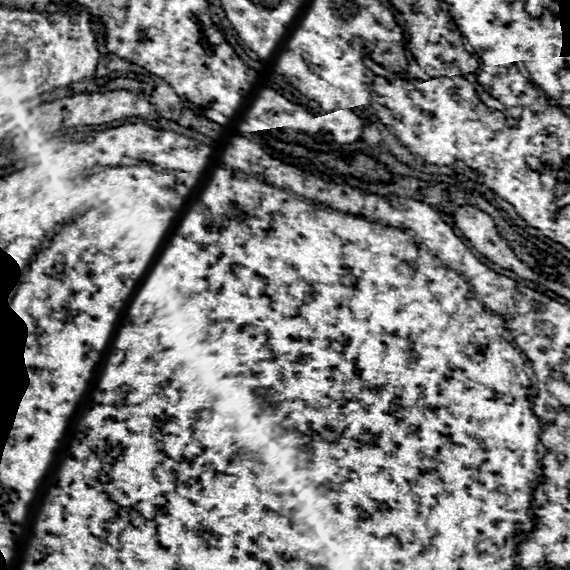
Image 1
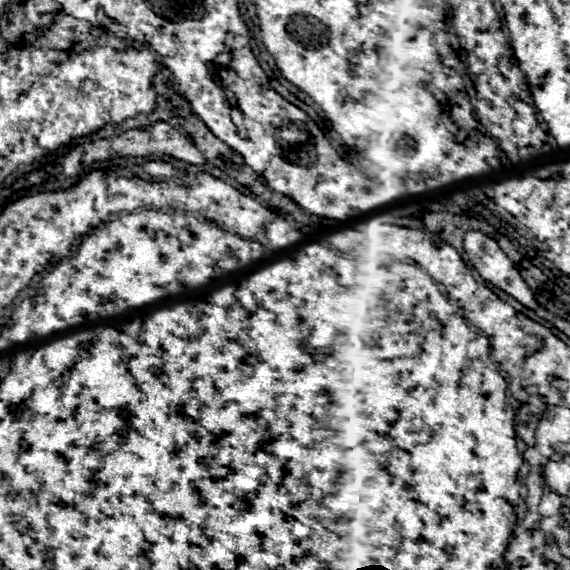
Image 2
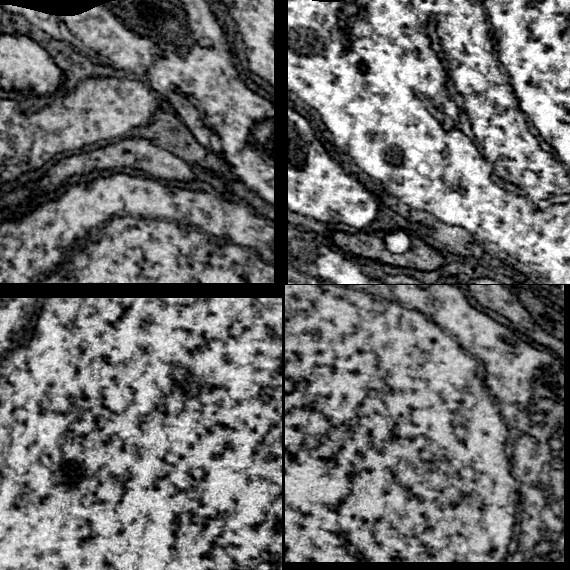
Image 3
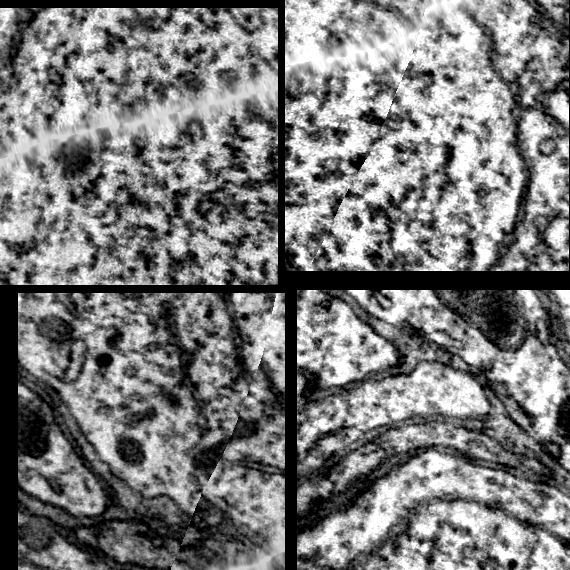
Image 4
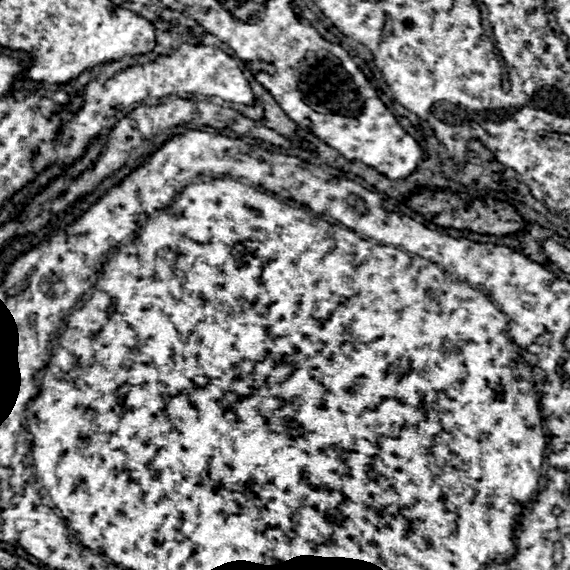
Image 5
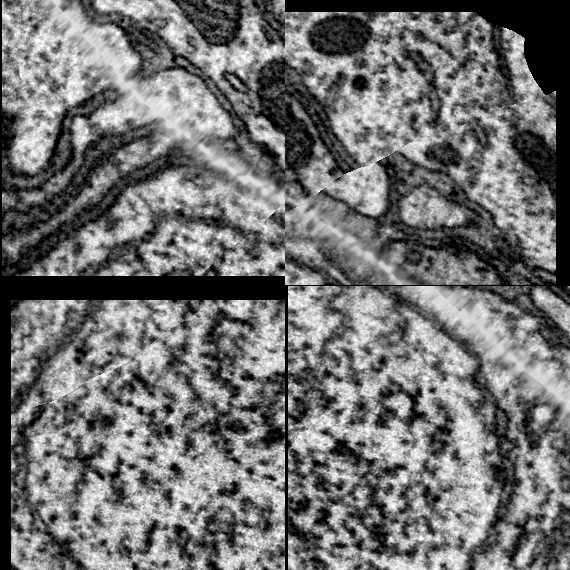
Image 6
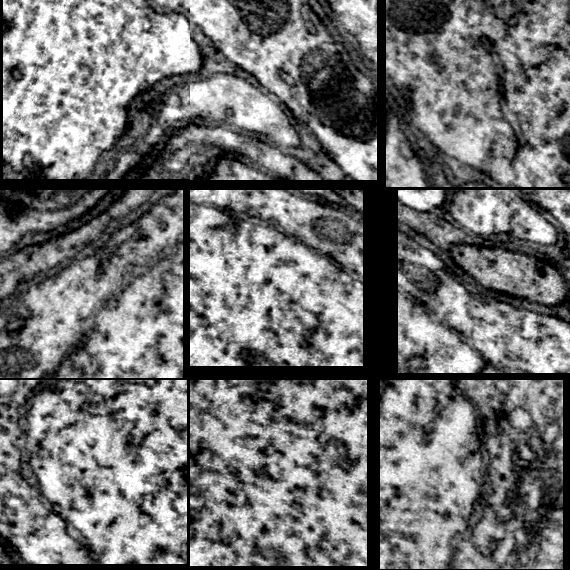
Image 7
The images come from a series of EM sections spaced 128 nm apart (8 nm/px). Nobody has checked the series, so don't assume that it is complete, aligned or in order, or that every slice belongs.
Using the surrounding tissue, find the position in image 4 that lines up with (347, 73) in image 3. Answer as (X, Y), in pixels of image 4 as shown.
(81, 359)

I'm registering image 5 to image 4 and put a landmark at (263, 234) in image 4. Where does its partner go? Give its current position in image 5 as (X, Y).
(306, 473)

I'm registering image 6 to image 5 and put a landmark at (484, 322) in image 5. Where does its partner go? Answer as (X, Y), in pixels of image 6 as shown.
(463, 364)

